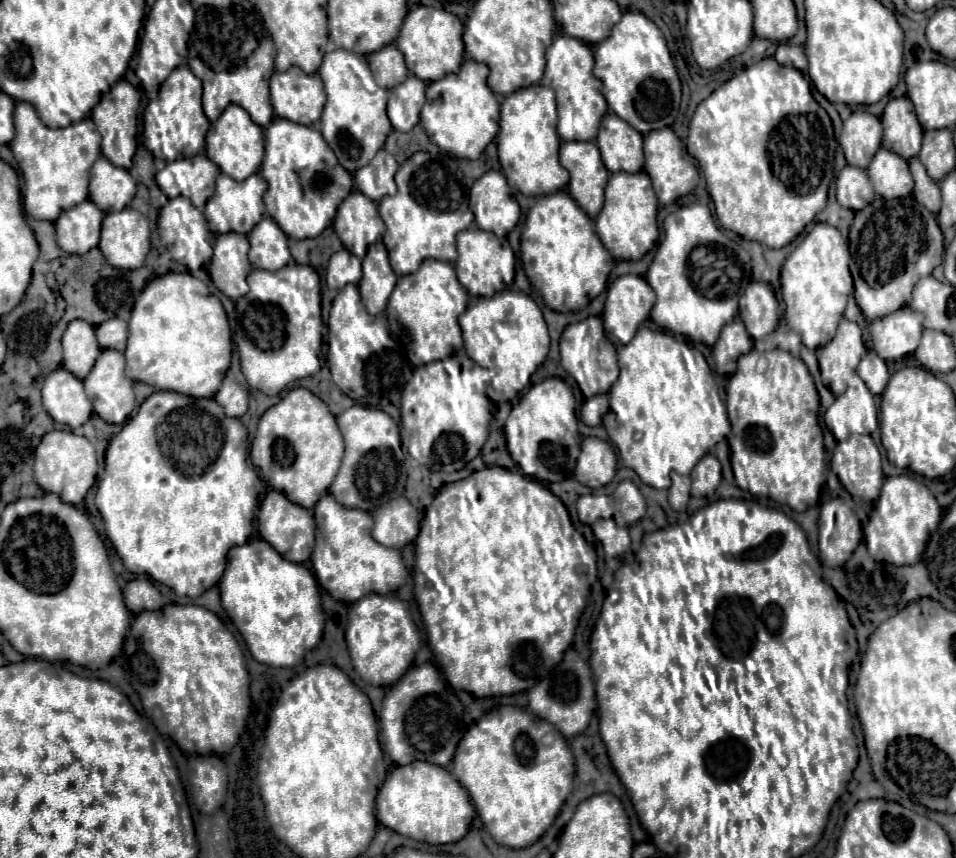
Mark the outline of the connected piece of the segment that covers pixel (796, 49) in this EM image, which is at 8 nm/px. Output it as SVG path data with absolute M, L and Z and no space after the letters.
M780 44L774 58L776 58L778 64L794 66L794 68L798 68L798 70L802 70L802 72L806 72L806 68L808 68L808 60L806 60L806 54L804 54L804 48L802 48L802 46Z

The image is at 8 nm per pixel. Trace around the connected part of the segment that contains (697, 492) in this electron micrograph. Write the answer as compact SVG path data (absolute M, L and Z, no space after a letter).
M706 454L692 470L690 474L692 478L693 496L712 496L722 474L720 474L720 462L714 454Z

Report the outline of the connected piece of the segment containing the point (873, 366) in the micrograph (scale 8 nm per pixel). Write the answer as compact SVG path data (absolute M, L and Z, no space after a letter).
M872 350L858 364L858 374L864 380L864 384L870 388L872 394L882 394L890 378L886 362L880 360L880 356L876 356L876 352Z

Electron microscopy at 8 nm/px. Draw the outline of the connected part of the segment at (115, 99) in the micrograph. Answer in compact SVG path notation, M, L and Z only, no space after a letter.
M120 80L112 86L112 90L96 104L92 110L92 120L102 134L102 154L120 168L132 166L132 156L136 152L136 122L138 122L138 108L140 108L140 94L138 90L126 82Z

